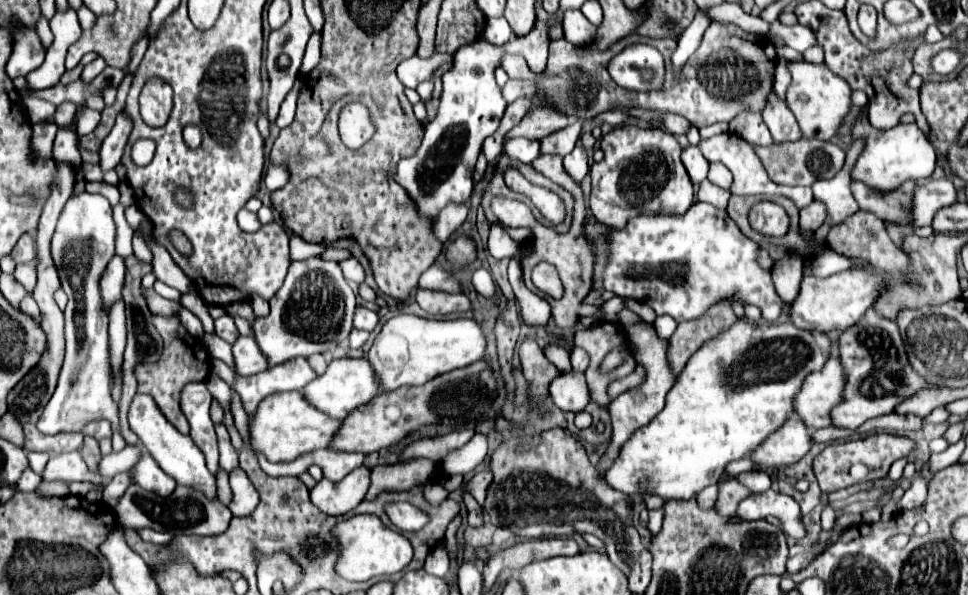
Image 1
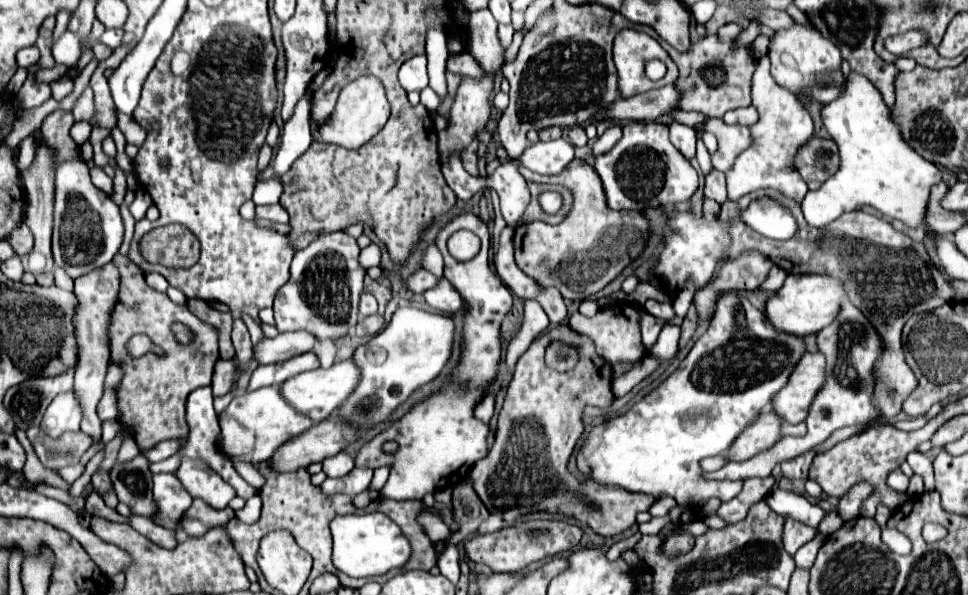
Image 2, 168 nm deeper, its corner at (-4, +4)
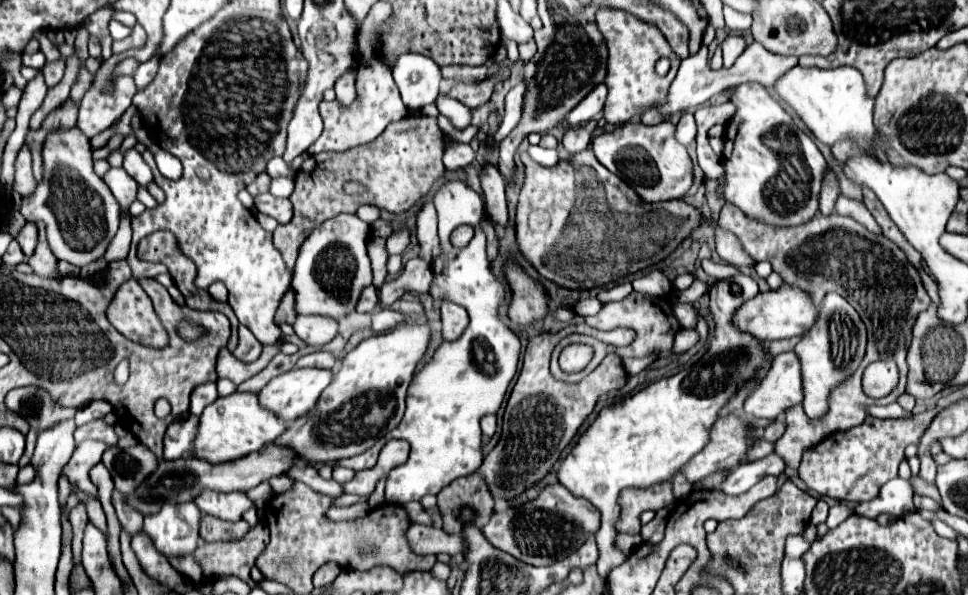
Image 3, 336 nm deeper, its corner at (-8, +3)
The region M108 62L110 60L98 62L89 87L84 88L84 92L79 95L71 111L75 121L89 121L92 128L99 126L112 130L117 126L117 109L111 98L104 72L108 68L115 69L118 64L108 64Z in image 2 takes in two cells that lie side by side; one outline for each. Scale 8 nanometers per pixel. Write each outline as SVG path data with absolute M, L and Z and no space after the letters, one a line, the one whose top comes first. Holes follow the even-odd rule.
M110 60L98 62L94 74L90 79L89 87L93 90L94 115L89 119L92 128L107 128L112 130L117 126L117 109L111 98L108 81L104 77L104 72L108 68L115 69L118 64L108 64Z
M90 87L84 88L84 92L79 95L71 111L75 121L89 121L92 118L95 108L93 106L93 90Z

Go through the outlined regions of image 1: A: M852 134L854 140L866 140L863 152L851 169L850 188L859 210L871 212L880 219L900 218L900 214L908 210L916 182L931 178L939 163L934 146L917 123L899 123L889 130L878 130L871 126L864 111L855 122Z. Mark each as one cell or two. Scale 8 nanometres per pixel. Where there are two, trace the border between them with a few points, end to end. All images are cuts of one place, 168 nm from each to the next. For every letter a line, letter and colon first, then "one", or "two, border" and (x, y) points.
A: two, border (852, 180), (860, 178), (870, 186), (885, 191), (889, 191), (907, 180), (915, 182)

